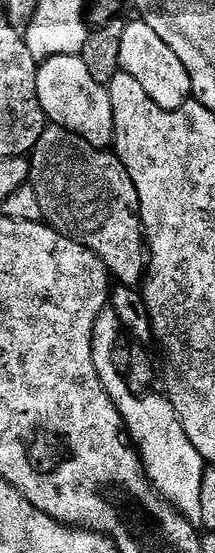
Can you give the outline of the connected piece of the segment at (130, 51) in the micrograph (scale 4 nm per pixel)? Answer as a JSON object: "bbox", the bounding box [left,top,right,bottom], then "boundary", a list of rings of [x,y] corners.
{"bbox":[119,20,192,110],"boundary":[[[141,20],[134,21],[128,21],[123,27],[119,57],[122,73],[133,76],[133,80],[137,80],[141,88],[145,88],[149,100],[153,100],[153,104],[157,104],[162,110],[181,108],[192,97],[191,81],[189,72],[185,72],[185,64],[177,60],[177,52],[173,52],[173,48],[169,48],[169,44],[165,44],[165,40],[161,40],[161,36],[157,36],[157,32],[149,28],[149,24]]]}

